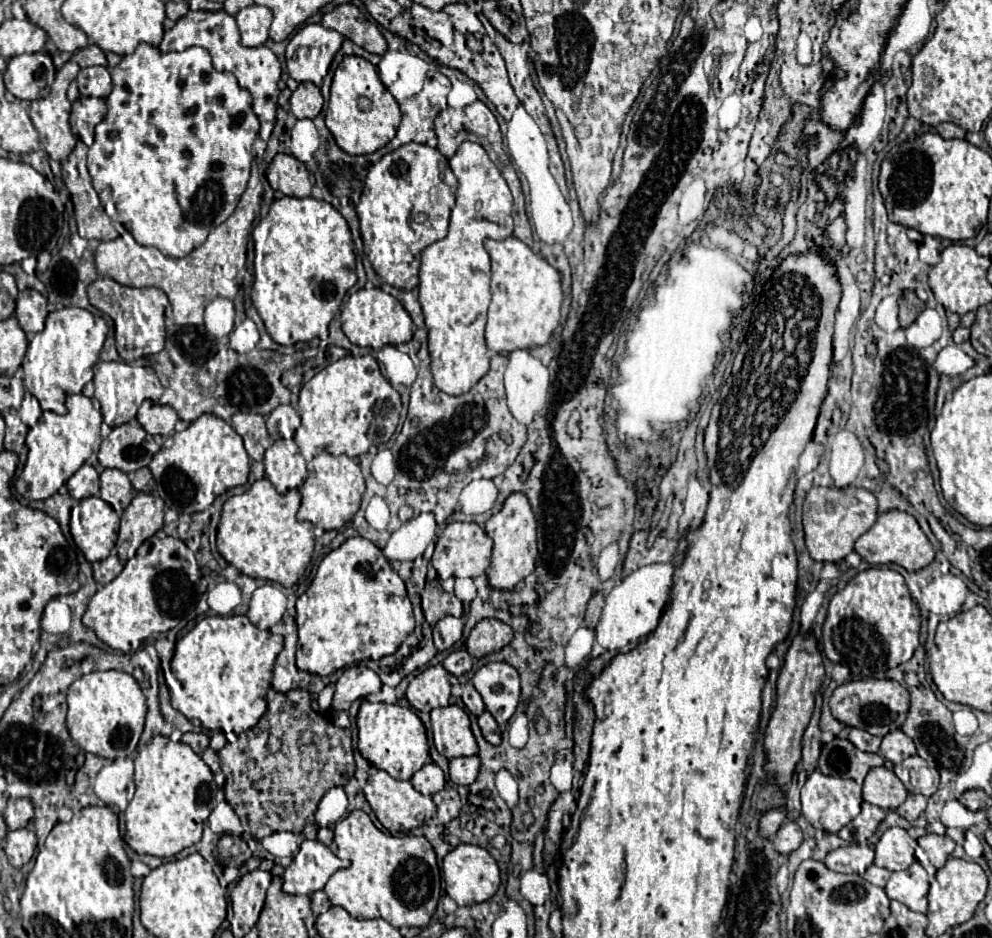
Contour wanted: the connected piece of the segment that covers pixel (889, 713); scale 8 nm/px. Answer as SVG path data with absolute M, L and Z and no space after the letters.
M892 679L848 681L836 687L836 691L830 697L830 711L840 723L848 727L864 729L870 735L878 735L878 737L884 737L886 733L902 727L908 715L908 707L910 707L910 697L906 687L902 687Z

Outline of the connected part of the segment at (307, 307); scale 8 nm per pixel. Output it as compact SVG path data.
M282 197L272 203L268 215L254 227L252 241L256 249L252 303L258 309L272 341L278 345L294 345L314 337L326 341L328 323L340 309L348 289L356 283L354 243L346 219L326 201L318 201L314 197Z

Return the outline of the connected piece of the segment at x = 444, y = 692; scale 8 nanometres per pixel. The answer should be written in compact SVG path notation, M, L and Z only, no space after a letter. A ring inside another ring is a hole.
M434 665L418 673L406 689L406 699L418 711L446 707L450 701L448 671L442 665Z

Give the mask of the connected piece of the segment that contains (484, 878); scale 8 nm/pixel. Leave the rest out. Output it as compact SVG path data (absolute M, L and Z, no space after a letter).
M458 845L456 849L452 849L446 857L444 857L444 883L446 883L446 893L460 905L460 907L468 907L468 905L476 905L482 901L488 901L500 885L500 871L498 865L494 861L494 857L476 845Z

